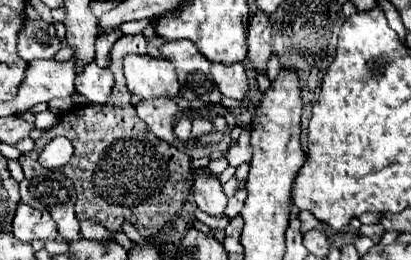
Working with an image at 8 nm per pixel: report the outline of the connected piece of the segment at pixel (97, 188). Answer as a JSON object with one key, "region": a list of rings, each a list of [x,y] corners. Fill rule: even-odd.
{"region":[[[142,34],[118,38],[118,42],[110,50],[110,72],[114,74],[116,86],[110,98],[106,100],[106,104],[94,104],[92,108],[74,106],[60,118],[60,124],[56,124],[54,128],[58,128],[56,136],[68,136],[68,140],[74,146],[72,160],[68,162],[66,168],[68,168],[68,176],[72,176],[78,194],[78,200],[74,204],[78,222],[92,220],[112,232],[122,232],[122,226],[130,222],[144,238],[154,238],[180,212],[180,208],[188,200],[192,168],[190,168],[190,158],[178,148],[170,146],[168,142],[158,140],[158,144],[144,144],[154,140],[154,136],[148,132],[148,126],[138,118],[136,108],[130,104],[130,92],[124,88],[126,80],[122,68],[118,68],[118,62],[126,54],[146,54],[146,38]]]}

